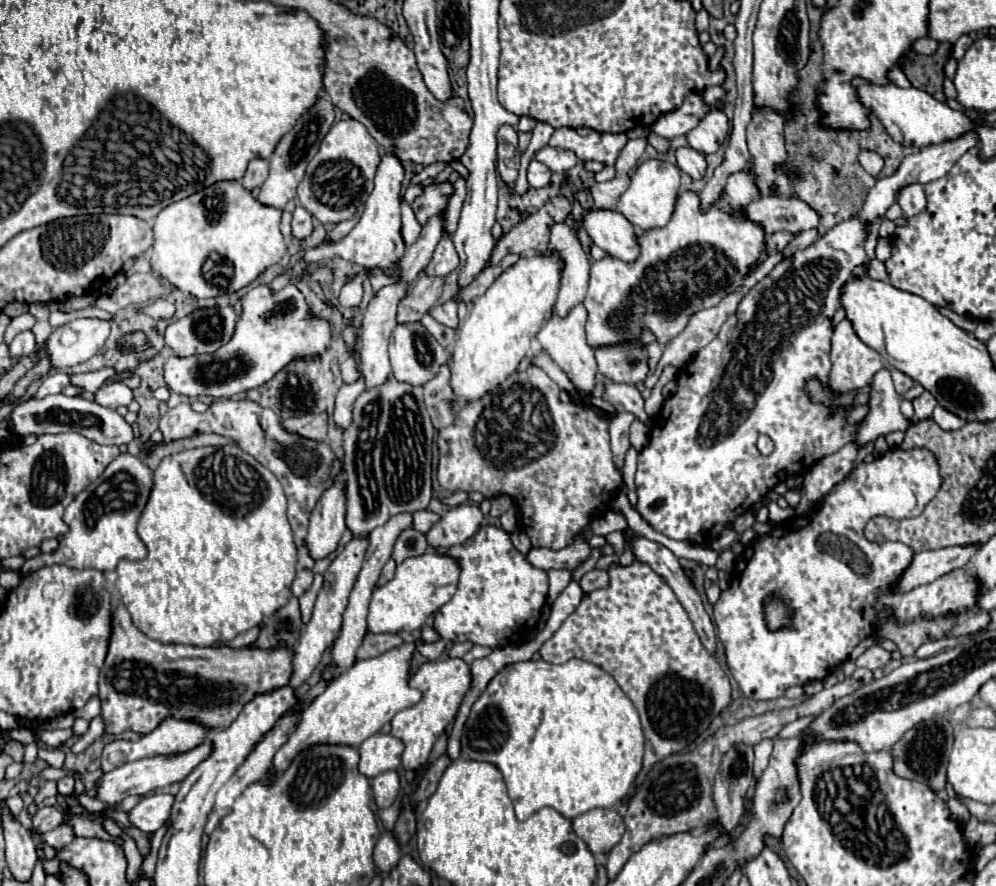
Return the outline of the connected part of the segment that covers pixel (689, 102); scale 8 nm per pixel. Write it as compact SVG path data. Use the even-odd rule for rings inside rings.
M692 93L686 97L686 101L682 103L680 109L662 115L654 125L652 131L666 137L666 139L674 139L678 135L688 135L694 127L698 127L698 123L702 121L702 115L706 115L706 111L712 109L722 109L722 101L716 103L706 103L702 99L700 93Z

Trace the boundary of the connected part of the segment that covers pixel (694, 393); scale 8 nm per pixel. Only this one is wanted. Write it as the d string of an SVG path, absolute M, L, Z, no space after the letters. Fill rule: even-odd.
M968 131L966 135L960 135L958 139L950 139L946 143L936 143L936 145L930 145L930 147L922 147L918 153L914 155L908 155L904 157L904 161L900 163L900 169L892 175L892 177L884 177L884 179L878 179L876 185L870 189L870 195L866 197L866 203L862 207L862 211L848 219L848 221L842 221L840 225L836 225L832 231L828 231L824 237L820 237L818 241L814 241L810 247L806 247L804 251L796 251L790 259L784 259L780 261L760 283L756 283L750 293L740 301L738 305L738 311L736 311L736 325L728 329L728 335L724 335L724 327L722 331L718 333L718 337L708 343L704 349L700 349L696 353L696 357L686 365L684 373L680 373L678 377L678 391L668 399L664 401L662 405L662 411L660 411L660 417L658 417L658 423L654 421L652 429L650 429L650 439L648 439L648 445L644 445L640 451L638 451L638 471L636 471L636 495L638 495L638 503L636 503L636 511L642 515L642 519L658 533L670 537L670 539L676 539L676 541L690 541L690 543L696 543L696 545L708 545L712 543L726 527L730 527L740 515L744 515L746 511L752 509L752 505L762 499L766 493L770 493L774 489L774 485L778 485L780 481L786 481L788 477L794 477L794 475L804 475L818 459L826 457L826 455L832 455L836 453L838 449L842 449L846 443L854 441L854 429L856 425L848 425L846 423L846 417L848 417L848 409L834 409L834 407L824 407L820 403L812 403L810 397L806 395L804 391L804 385L806 385L806 379L810 377L818 377L822 381L822 385L826 387L828 383L828 375L830 375L830 339L832 339L832 327L830 327L830 319L834 315L834 311L840 307L840 293L842 293L842 285L852 277L852 271L854 267L862 265L866 261L866 251L864 251L864 241L866 241L866 231L864 231L864 225L868 221L874 221L878 215L884 215L886 209L896 201L896 193L910 185L910 183L930 183L934 179L940 179L944 177L950 167L968 151L972 149L974 145L978 143L978 135L974 135L974 131ZM760 433L766 433L772 441L774 441L774 451L764 457L760 455L760 451L756 449L756 439Z

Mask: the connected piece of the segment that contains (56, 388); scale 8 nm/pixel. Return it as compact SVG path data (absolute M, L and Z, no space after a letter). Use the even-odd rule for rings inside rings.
M54 371L54 373L50 373L46 379L42 379L42 383L40 383L40 387L38 387L38 391L36 391L36 399L42 399L42 397L46 397L46 395L50 395L50 393L60 393L66 385L70 383L70 377L68 377L68 373L64 373L64 371Z

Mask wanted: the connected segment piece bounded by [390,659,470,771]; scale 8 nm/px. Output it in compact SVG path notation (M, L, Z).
M462 659L428 661L410 677L408 685L422 691L422 699L416 705L396 713L396 717L392 719L390 733L404 743L402 767L416 771L418 767L422 767L428 761L438 735L454 721L458 707L460 707L466 691L470 689L470 665L464 663Z

